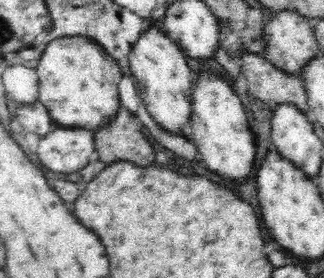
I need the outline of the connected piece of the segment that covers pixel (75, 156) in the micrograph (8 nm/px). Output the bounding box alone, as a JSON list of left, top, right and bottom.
[38,125,96,176]

